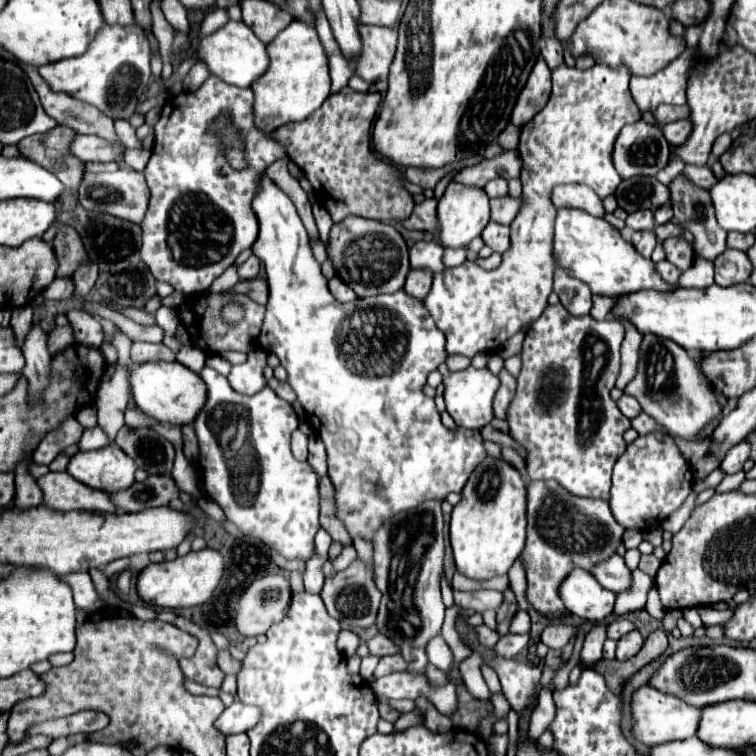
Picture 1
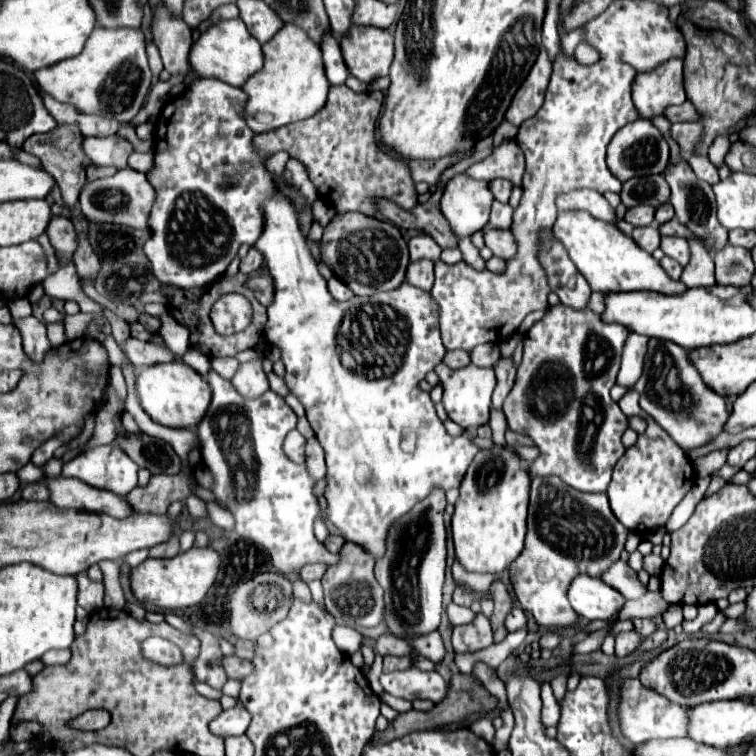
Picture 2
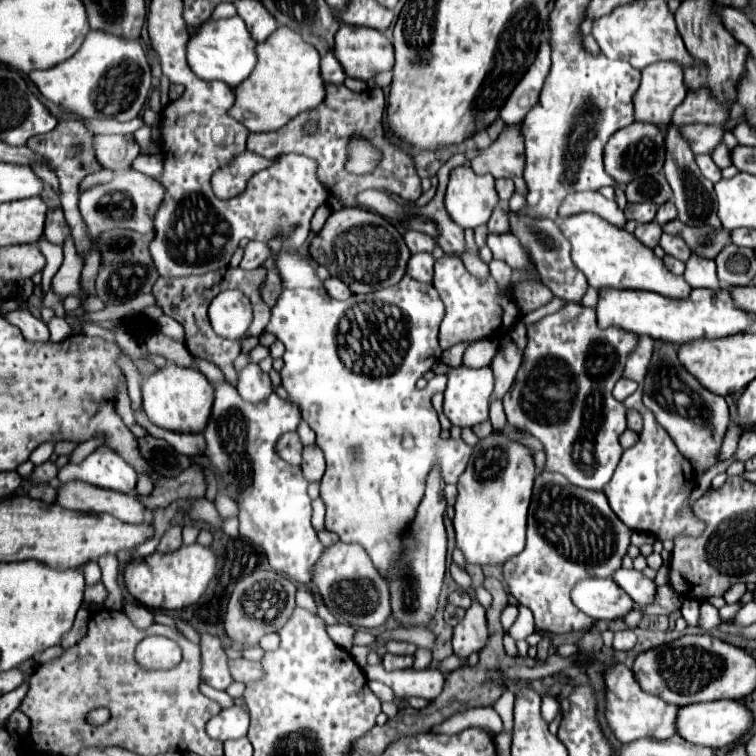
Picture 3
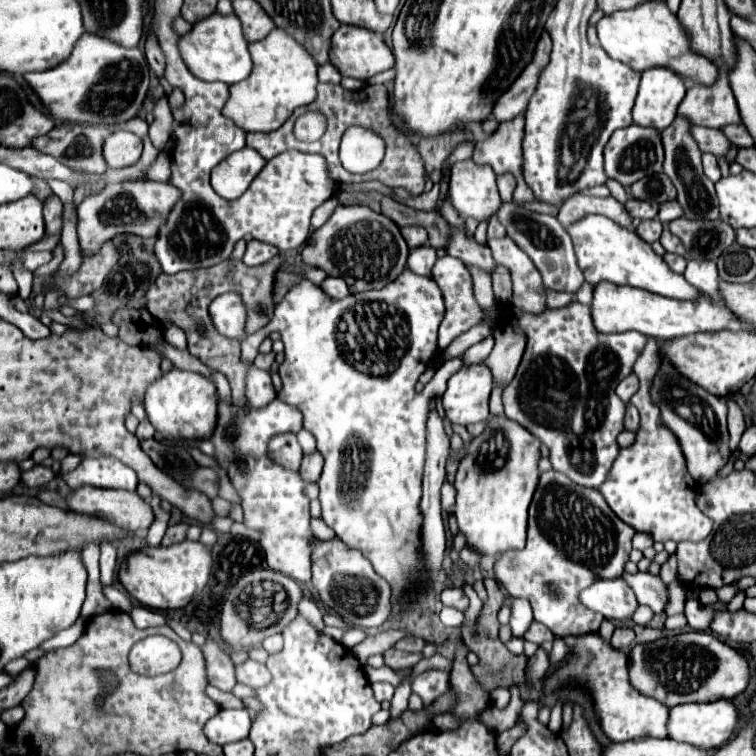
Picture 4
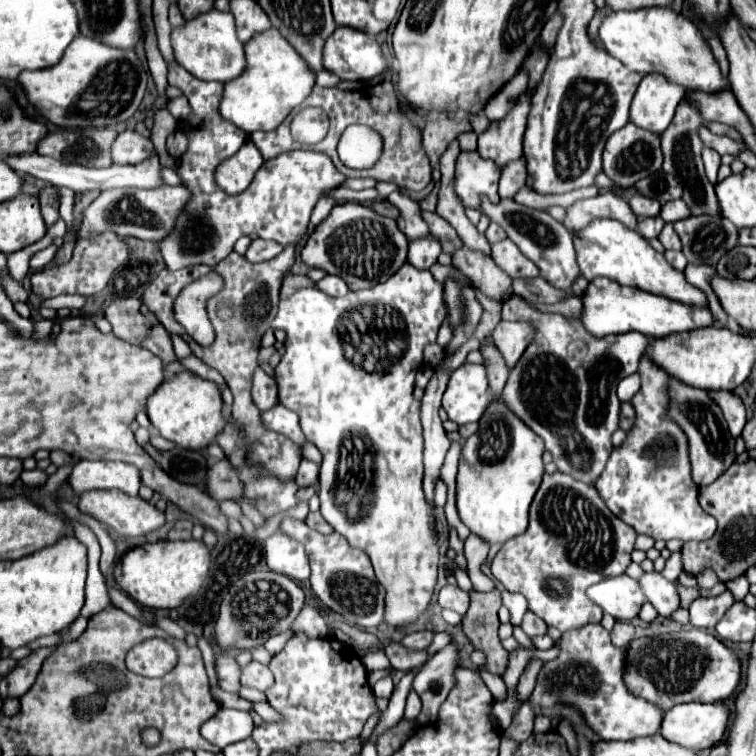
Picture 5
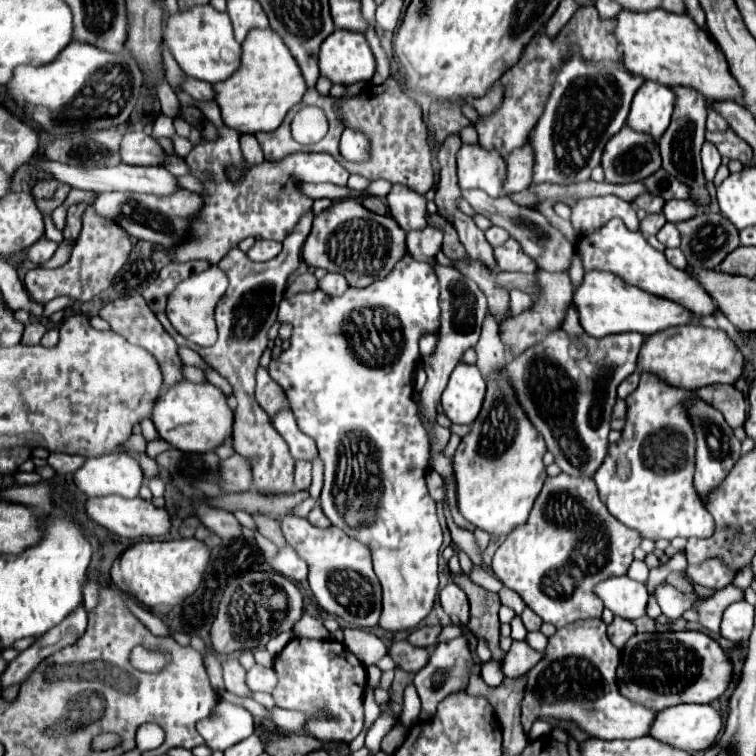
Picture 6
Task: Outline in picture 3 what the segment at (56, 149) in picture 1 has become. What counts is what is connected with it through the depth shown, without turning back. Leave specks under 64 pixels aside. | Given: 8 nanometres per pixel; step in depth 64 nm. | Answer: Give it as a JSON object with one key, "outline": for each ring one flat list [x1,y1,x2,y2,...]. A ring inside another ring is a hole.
{"outline":[[74,118,68,120,60,120,58,126,48,132,48,134,40,134,40,136,32,136,28,138,26,146,44,156,48,166,56,172,58,180,60,180,60,200,62,200,62,210,64,216,68,220,68,226,72,230,72,238,76,244,76,250,80,254,80,258,86,258,86,252,90,250,90,240,88,240,88,230,84,226,84,220,80,218,80,210,78,210,78,196,80,196,80,182,84,180,84,176,100,170,100,164,94,158,94,150,92,150,92,134,86,130,86,126]]}

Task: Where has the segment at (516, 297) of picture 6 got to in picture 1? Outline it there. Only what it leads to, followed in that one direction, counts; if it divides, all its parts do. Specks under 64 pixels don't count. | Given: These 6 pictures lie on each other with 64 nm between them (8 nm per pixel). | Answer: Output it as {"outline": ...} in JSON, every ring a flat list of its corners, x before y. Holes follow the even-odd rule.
{"outline":[[562,304,548,306,542,316,526,332,522,348,522,372,518,376,516,396,508,408,510,436,526,452,526,470,530,480,556,480,564,490,580,498,600,498,608,502,612,486,612,468,624,454,626,442,622,434,630,428,630,420,618,410,610,398,610,390,620,374,620,344,624,326,618,320,594,320,592,316,576,318]]}

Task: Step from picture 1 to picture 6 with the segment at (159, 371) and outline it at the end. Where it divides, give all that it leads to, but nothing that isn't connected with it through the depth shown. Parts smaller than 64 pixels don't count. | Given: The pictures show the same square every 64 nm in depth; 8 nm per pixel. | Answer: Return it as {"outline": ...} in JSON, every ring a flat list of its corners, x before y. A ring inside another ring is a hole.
{"outline":[[180,380,162,390,152,410,152,422,160,438,182,452,208,452,220,446,232,434,232,418,234,416,226,404,226,396,210,382,194,384]]}

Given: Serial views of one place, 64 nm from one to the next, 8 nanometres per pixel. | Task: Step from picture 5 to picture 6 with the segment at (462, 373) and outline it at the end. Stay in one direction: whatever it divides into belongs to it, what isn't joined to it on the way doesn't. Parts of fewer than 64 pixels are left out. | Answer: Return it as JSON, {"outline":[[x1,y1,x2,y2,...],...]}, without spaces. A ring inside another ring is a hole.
{"outline":[[460,362,450,374,450,382,442,394,444,414,454,424,472,424,480,414,486,394,486,380,478,366]]}

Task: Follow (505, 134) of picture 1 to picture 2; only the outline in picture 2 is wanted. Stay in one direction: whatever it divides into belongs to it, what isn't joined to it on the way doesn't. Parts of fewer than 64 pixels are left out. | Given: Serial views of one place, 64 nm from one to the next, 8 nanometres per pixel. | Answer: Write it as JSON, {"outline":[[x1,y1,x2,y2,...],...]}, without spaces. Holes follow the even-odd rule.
{"outline":[[507,121,502,122,493,134,494,146,499,146,505,139,516,137,517,133,518,127,515,127]]}

